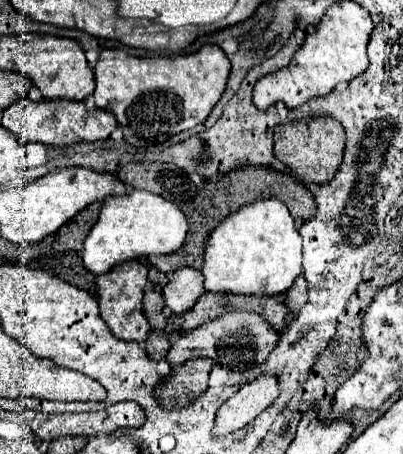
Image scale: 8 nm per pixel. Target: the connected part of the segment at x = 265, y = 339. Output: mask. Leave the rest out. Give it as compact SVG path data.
M234 310L230 314L224 314L222 318L214 318L212 322L206 322L204 326L182 336L182 356L180 356L180 340L178 340L168 350L166 362L170 366L178 366L192 358L210 358L228 370L248 370L248 368L256 368L262 362L266 362L268 356L262 348L266 346L266 350L272 352L276 348L278 338L280 338L278 332L272 330L272 326L268 326L268 322L260 314Z

